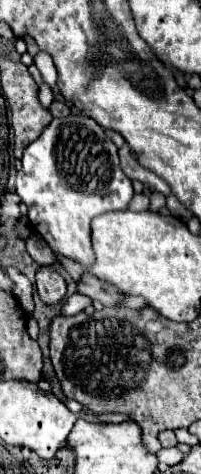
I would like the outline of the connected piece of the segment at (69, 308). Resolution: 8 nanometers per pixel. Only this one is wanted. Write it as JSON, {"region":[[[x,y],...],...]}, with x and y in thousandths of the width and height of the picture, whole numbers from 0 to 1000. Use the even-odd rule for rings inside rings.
{"region":[[[373,618],[373,622],[353,622],[353,627],[313,639],[303,660],[313,660],[313,665],[373,665],[373,660],[403,660],[433,643],[453,643],[453,631],[423,627],[423,622],[403,622],[403,618]]]}

